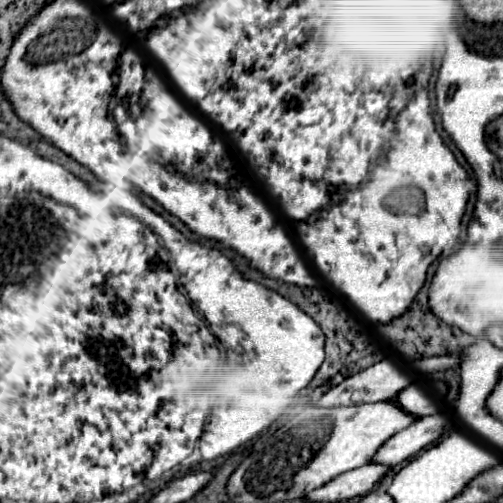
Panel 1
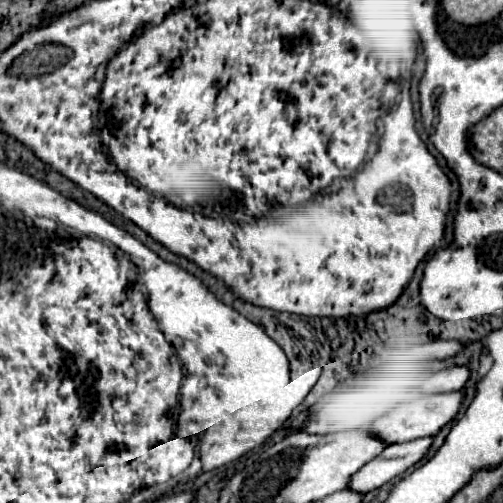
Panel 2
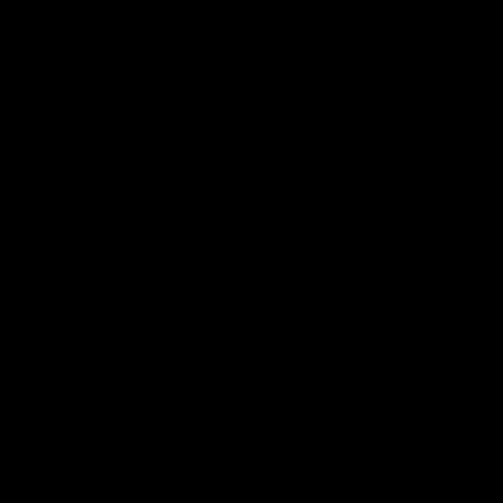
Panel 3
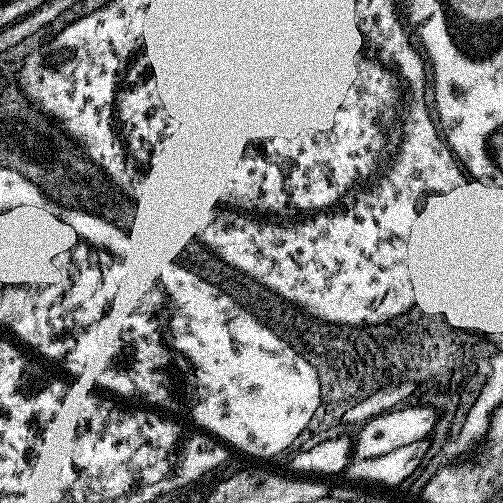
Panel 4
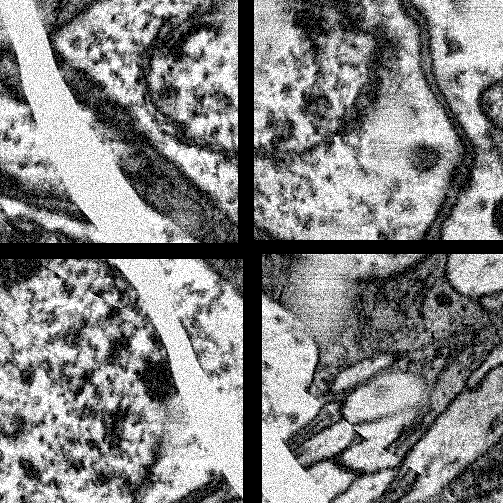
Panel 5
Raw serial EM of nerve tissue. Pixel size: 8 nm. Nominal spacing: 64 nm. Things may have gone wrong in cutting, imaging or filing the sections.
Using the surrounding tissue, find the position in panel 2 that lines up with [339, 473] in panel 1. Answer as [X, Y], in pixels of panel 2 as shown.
[333, 491]

